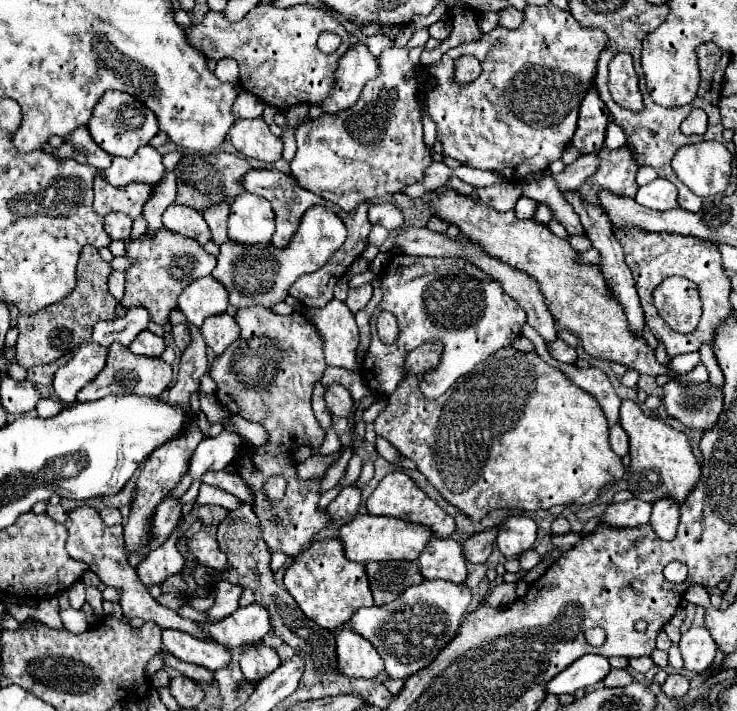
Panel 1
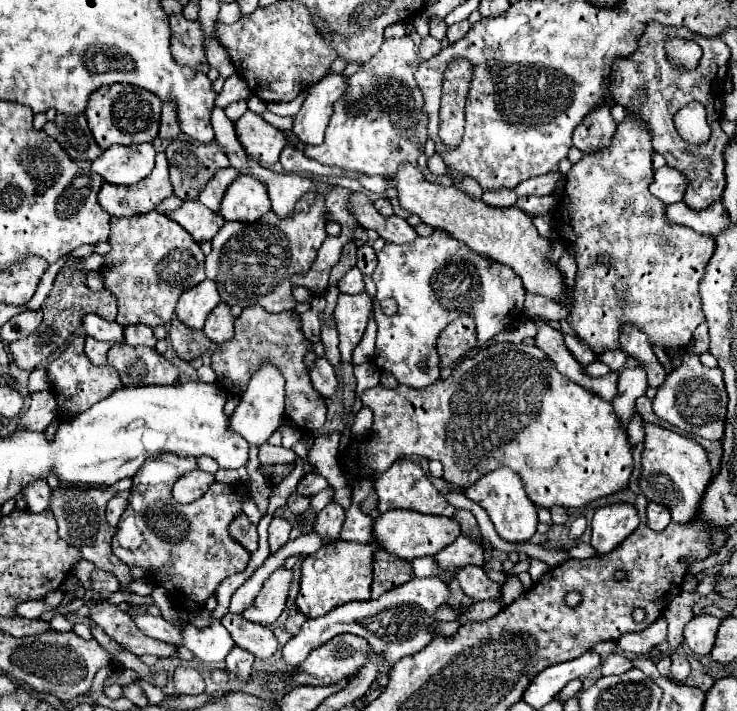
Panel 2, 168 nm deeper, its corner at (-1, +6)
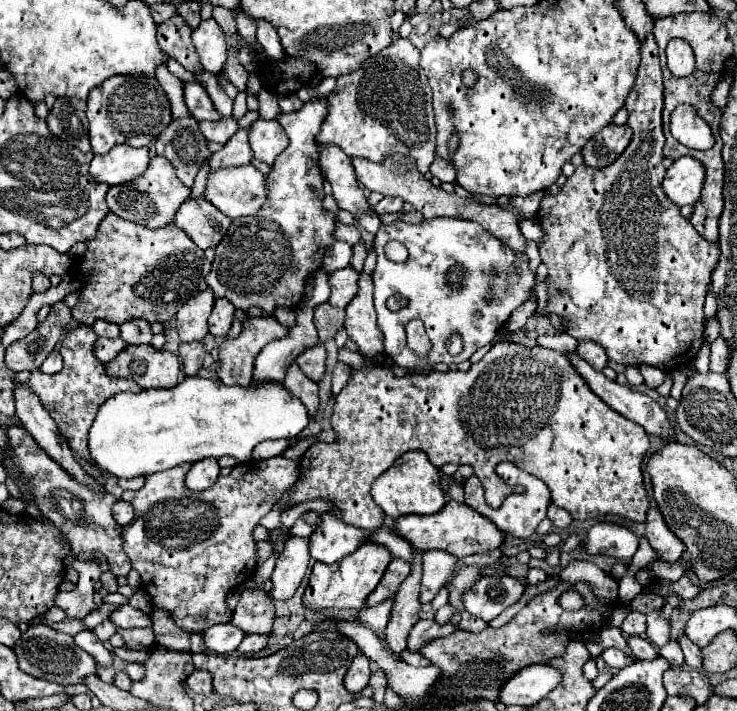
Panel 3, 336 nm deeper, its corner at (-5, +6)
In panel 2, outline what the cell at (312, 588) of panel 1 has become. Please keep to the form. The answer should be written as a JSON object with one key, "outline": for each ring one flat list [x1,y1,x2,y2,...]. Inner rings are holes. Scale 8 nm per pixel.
{"outline":[[338,540,334,544,322,546,316,554,302,560,300,592,296,596,296,606,308,618,326,616,334,606,346,604,350,600,368,600,372,586,372,554,376,546,360,542]]}

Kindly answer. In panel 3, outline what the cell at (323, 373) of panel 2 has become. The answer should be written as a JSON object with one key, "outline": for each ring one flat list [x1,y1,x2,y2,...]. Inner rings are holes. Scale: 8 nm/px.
{"outline":[[314,346,310,350,306,350,304,354,300,354,296,358,296,364,304,370,304,374,314,380,320,382,324,376,324,360,326,360,326,350,324,346]]}

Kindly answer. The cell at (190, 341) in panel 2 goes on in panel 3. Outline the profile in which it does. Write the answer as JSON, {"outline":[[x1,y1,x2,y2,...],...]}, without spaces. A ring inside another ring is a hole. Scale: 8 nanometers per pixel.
{"outline":[[186,342,180,344,180,362,182,362,182,370,186,376,196,376,198,370,202,368,202,360,204,360,204,344,202,342]]}

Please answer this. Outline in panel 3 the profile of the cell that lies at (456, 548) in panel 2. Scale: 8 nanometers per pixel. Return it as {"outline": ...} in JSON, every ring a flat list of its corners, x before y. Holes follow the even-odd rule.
{"outline":[[426,550,422,560,424,570,420,584,420,602,426,604,432,602,438,590,450,582,458,558,454,558,454,554,446,554,444,550]]}

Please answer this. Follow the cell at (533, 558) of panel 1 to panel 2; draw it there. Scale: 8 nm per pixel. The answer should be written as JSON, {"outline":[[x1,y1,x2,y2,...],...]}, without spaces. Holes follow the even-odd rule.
{"outline":[[508,574,508,580,504,582,504,588,502,588,504,606,508,606,512,600,516,600,522,592,524,592,524,586,522,586,520,578,516,574]]}

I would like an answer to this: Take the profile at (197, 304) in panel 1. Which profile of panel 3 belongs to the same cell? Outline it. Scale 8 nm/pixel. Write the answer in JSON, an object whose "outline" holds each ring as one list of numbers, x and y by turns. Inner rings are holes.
{"outline":[[210,290,190,298,176,314,176,330,182,342,204,340,208,334,208,316,214,306,214,294]]}

